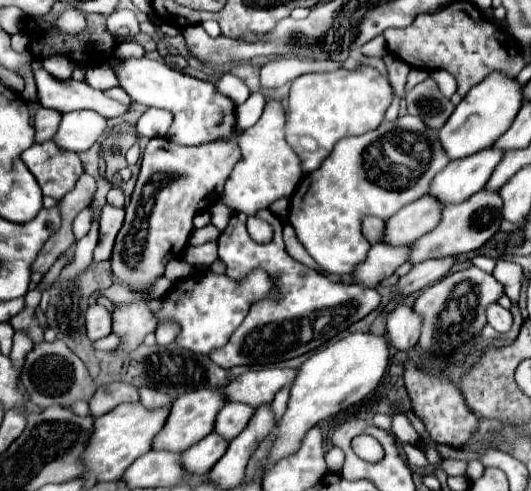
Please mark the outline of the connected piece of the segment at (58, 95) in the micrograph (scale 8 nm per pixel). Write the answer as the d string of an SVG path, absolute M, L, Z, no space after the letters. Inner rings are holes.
M45 69L35 71L35 81L37 81L39 103L43 107L51 107L61 113L69 113L75 109L93 109L109 119L117 119L129 111L129 105L105 97L103 91L93 89L91 85L75 79L59 81L51 77Z

